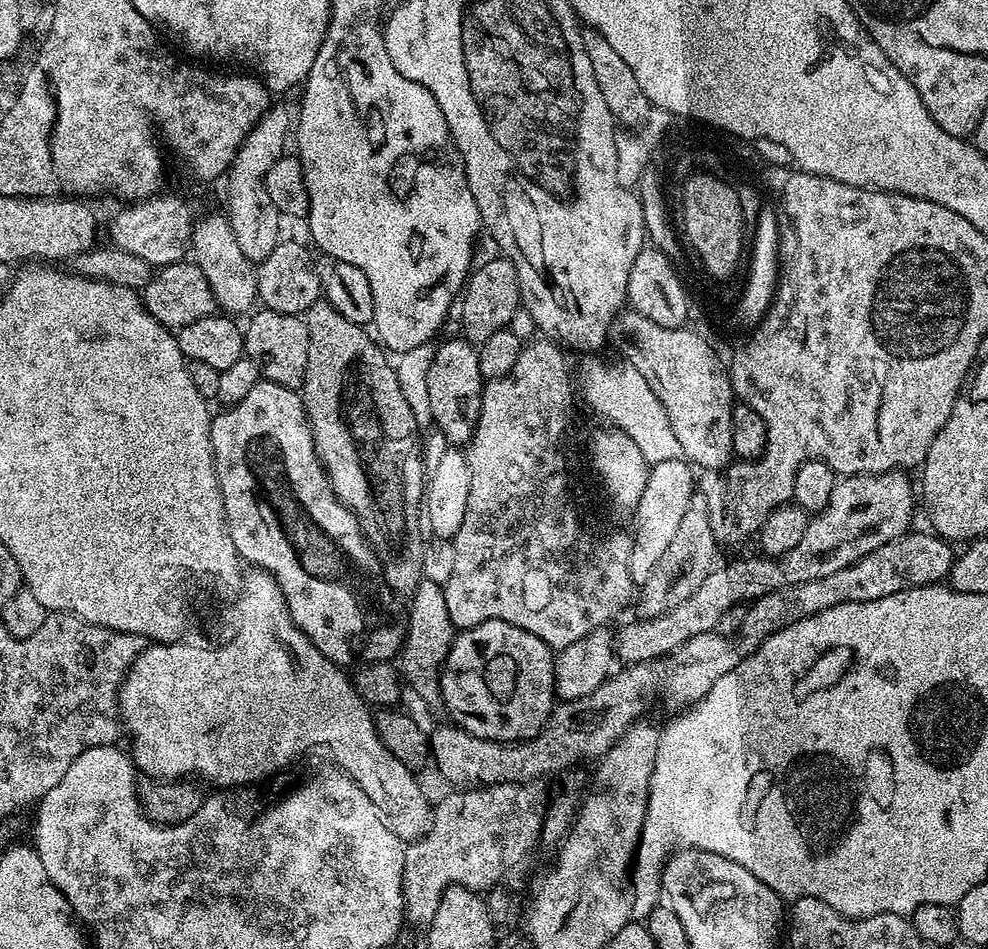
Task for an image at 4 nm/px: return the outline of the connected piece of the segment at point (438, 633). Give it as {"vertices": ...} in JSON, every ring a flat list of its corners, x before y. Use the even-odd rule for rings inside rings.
{"vertices":[[428,578,421,579,416,591,410,597,412,605,408,608,404,645,400,648,398,668,403,679,412,687,412,692,428,708,440,708,440,673,444,671,444,659,452,648,454,629,450,614,446,614,444,589,439,583]]}

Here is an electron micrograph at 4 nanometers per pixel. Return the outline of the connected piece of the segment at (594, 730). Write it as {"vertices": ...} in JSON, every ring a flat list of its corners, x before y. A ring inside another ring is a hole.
{"vertices":[[909,530,903,536,886,542,886,546,878,546,878,550,866,554,858,563,846,566,846,570,837,570,827,578,814,578,810,582,798,582,798,586,773,588,757,595,760,597,747,605,742,626,732,637,723,637,715,630,698,634,667,656,621,667,621,672,609,675,604,684,594,690,594,694,581,700,557,703,544,727,531,740,516,743,483,740,465,728,455,726,432,730,431,763,436,763,441,778,452,784,448,786,483,786,527,785,529,782,540,782,543,776,552,776,579,760,599,761,643,717,640,715,651,704,661,700,672,714,691,708,710,694,710,686,714,686,722,674,730,674,736,664,742,663,766,637,778,630,846,602,870,602,907,588,939,585,952,569,953,545,931,531,916,531]]}

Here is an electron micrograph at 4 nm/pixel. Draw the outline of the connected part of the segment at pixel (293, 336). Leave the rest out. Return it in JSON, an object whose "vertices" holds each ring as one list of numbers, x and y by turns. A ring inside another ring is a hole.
{"vertices":[[258,310,251,313,248,328,243,329,244,356,258,366,261,377,278,386,303,389,308,353,308,331,300,316]]}

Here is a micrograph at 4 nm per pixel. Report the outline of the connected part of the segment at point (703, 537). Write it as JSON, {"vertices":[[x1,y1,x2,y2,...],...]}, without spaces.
{"vertices":[[696,490,690,498,690,506,686,506,686,515,682,518,682,523,678,525,678,531,674,534,674,539,670,546,666,546,662,558,650,570,650,578,646,578,644,584,639,585,638,600,640,596,641,620,654,620,674,610,674,606,682,606,690,594,698,591,698,586,706,582,706,578,717,567,716,551,718,545,714,538,714,530,710,530,710,514,706,510,706,498,704,492]]}

